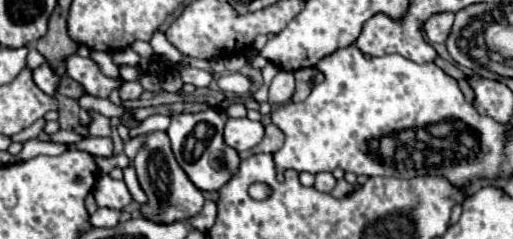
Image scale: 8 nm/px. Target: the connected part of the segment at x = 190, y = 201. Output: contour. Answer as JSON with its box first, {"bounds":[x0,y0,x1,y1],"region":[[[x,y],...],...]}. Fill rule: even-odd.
{"bounds":[133,132,205,222],"region":[[[149,132],[133,164],[137,170],[139,184],[149,198],[149,202],[141,206],[141,212],[145,218],[157,220],[157,222],[175,222],[175,220],[187,220],[189,216],[195,216],[201,212],[205,202],[203,192],[189,180],[189,176],[177,164],[165,132]]]}

